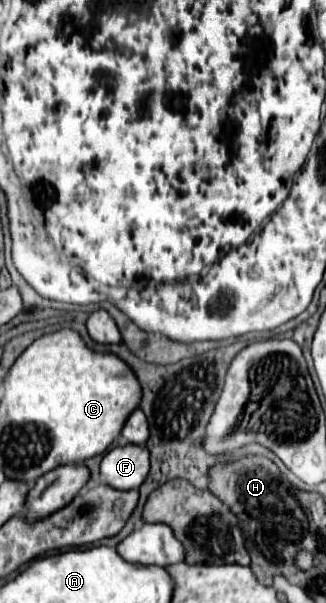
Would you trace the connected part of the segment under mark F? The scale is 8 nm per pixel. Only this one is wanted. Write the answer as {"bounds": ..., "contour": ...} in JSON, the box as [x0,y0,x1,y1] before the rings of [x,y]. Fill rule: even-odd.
{"bounds":[100,445,150,489],"contour":[[[120,445],[108,451],[100,463],[100,473],[114,489],[138,489],[150,469],[148,451],[140,445]]]}

